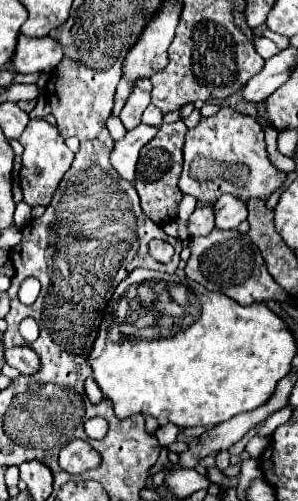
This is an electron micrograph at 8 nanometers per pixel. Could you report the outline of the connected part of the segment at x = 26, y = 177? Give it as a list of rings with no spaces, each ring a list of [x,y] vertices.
[[[35,118],[27,124],[27,128],[23,130],[23,134],[19,136],[21,146],[25,148],[23,152],[23,168],[19,172],[19,180],[21,180],[21,190],[23,190],[23,202],[29,206],[47,206],[47,202],[51,202],[53,192],[57,188],[57,184],[61,182],[63,174],[69,170],[71,162],[73,162],[73,152],[67,148],[65,140],[61,138],[61,134],[57,132],[55,126],[51,126],[49,122],[45,122],[43,118]]]

